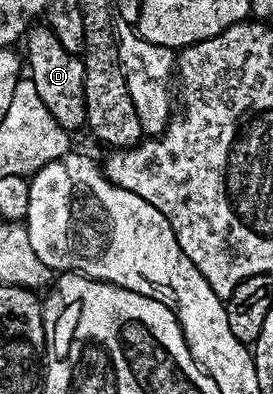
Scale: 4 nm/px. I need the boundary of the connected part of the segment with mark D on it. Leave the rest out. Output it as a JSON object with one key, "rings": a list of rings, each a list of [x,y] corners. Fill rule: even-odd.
{"rings":[[[33,26],[26,33],[28,56],[26,52],[26,72],[34,82],[38,95],[42,98],[55,122],[69,134],[75,128],[85,127],[88,115],[84,105],[84,62],[77,53],[68,52],[47,26]]]}

